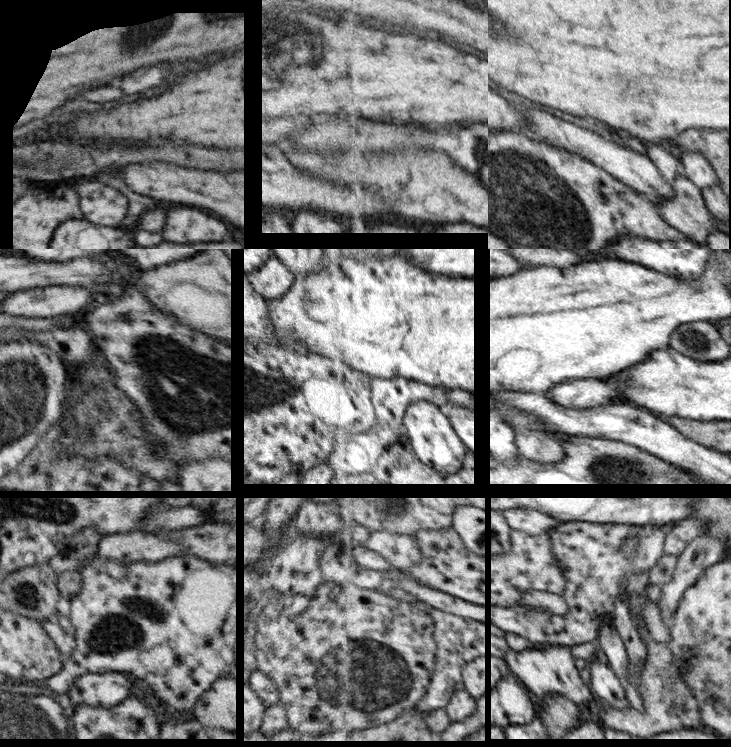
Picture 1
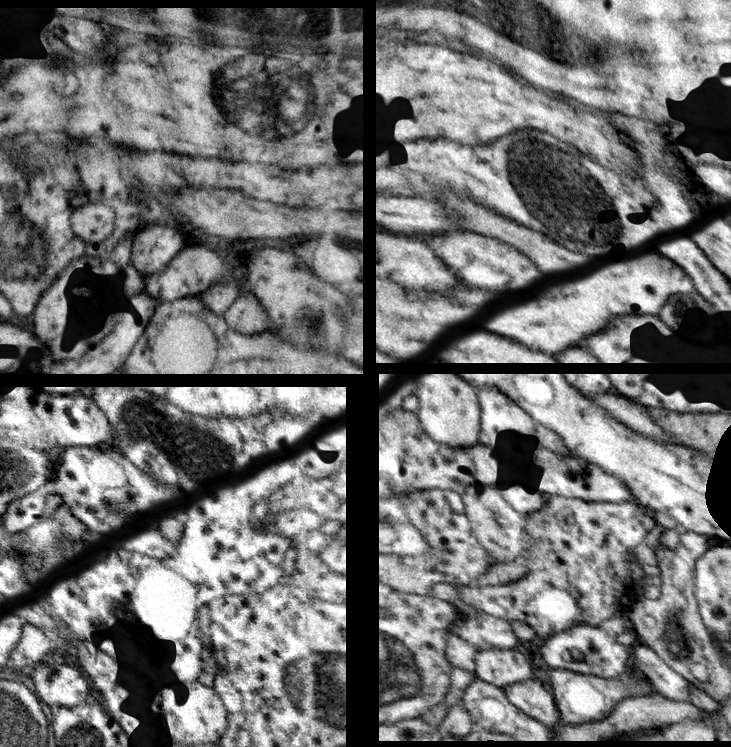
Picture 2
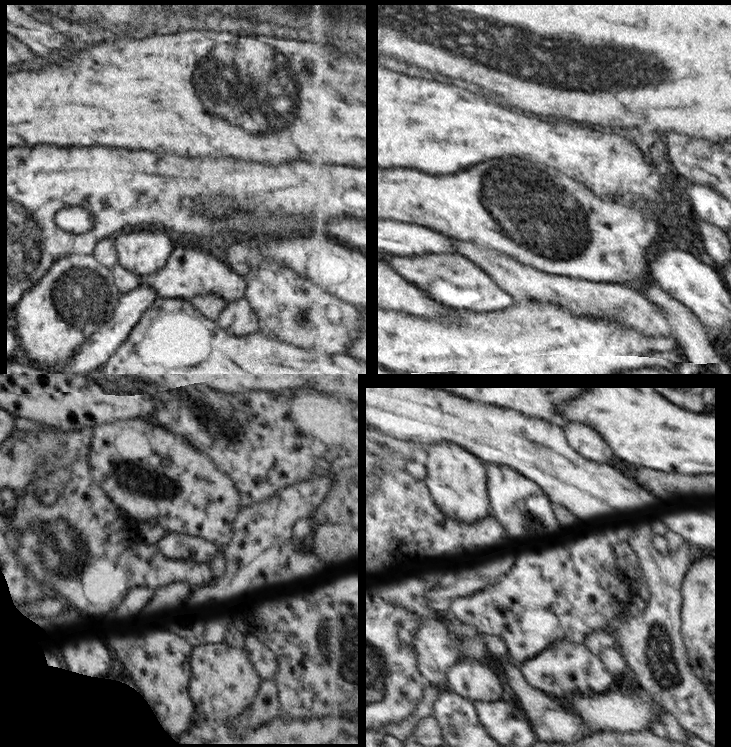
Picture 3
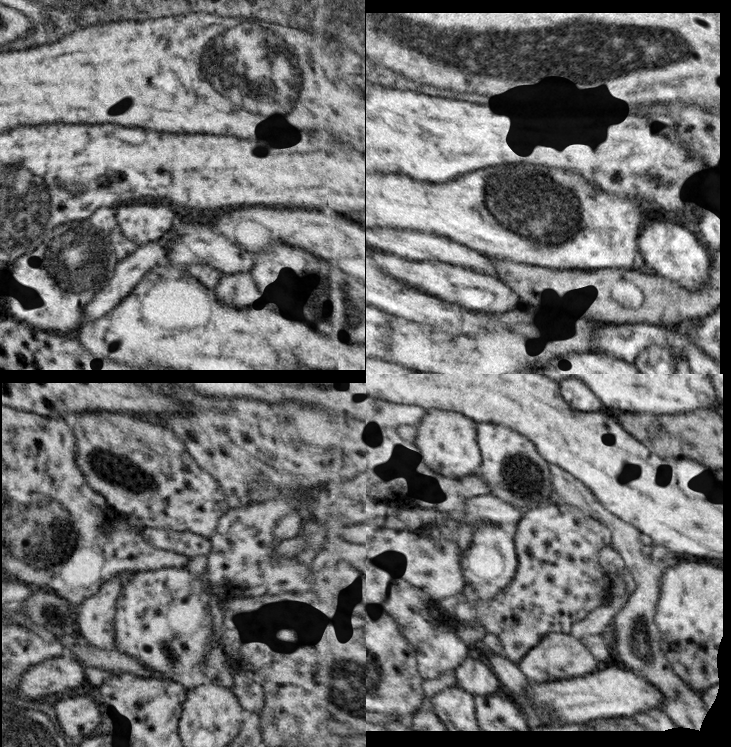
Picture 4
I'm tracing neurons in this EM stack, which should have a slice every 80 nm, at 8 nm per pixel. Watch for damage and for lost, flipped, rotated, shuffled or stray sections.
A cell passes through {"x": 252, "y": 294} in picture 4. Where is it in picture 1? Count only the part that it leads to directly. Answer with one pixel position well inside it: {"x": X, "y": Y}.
{"x": 275, "y": 279}

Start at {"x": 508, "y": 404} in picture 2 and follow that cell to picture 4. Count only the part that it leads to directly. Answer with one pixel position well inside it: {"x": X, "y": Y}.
{"x": 517, "y": 474}

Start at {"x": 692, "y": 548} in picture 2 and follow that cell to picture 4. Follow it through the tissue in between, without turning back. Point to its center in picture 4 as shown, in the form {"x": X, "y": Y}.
{"x": 638, "y": 644}

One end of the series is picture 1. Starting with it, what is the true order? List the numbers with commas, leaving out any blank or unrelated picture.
1, 2, 3, 4

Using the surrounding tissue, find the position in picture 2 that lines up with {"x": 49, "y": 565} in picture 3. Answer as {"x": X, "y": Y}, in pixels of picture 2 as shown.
{"x": 24, "y": 577}

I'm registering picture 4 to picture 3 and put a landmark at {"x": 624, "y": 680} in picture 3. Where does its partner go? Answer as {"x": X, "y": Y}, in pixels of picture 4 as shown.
{"x": 604, "y": 666}

